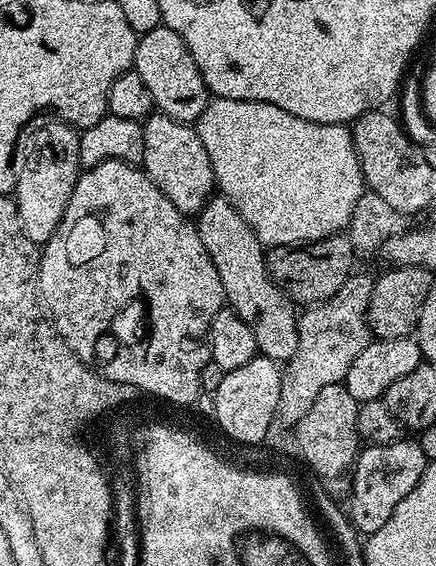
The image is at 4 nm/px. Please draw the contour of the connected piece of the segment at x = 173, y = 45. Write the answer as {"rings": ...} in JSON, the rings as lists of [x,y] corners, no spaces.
{"rings":[[[161,25],[137,38],[134,70],[142,77],[146,89],[150,89],[153,108],[174,121],[195,124],[210,102],[210,92],[202,81],[202,73],[198,73],[190,49],[186,49],[182,37],[178,37],[174,29]]]}

